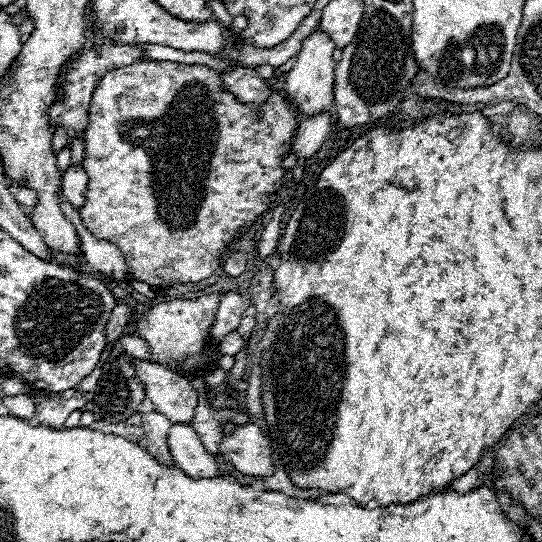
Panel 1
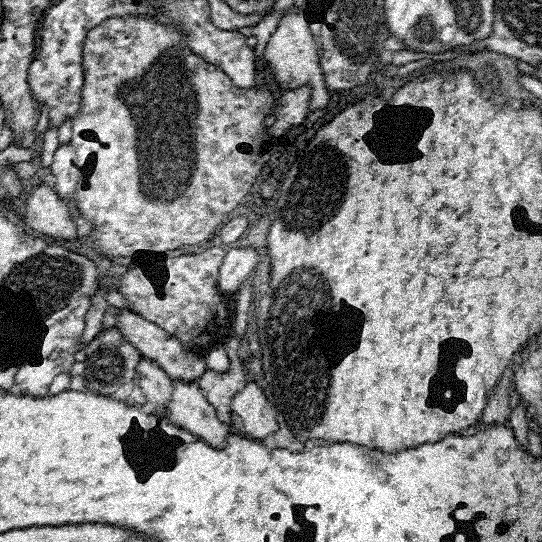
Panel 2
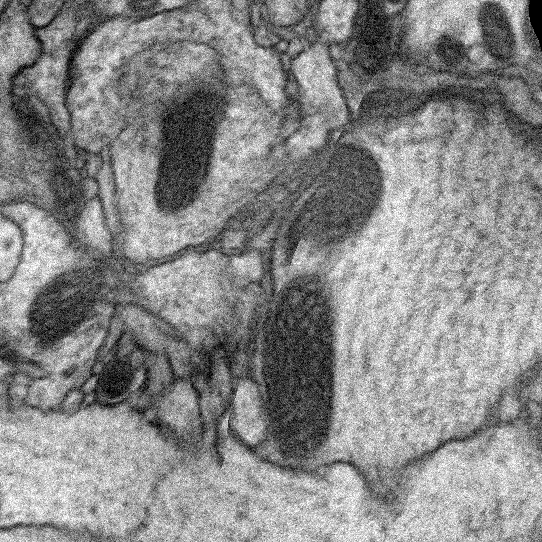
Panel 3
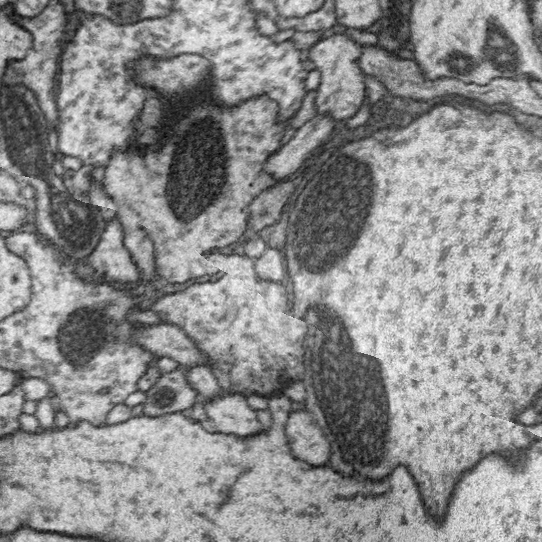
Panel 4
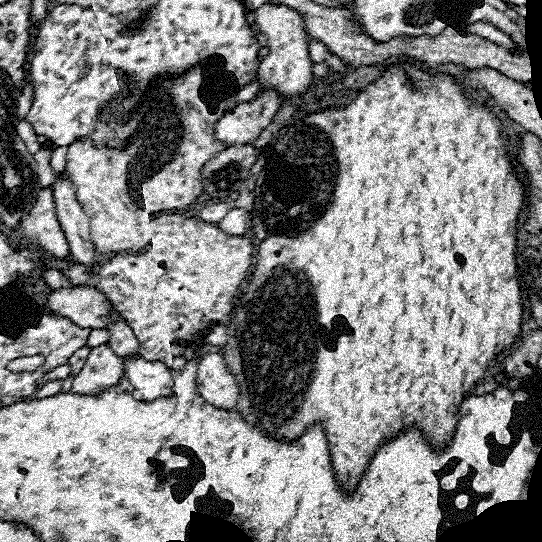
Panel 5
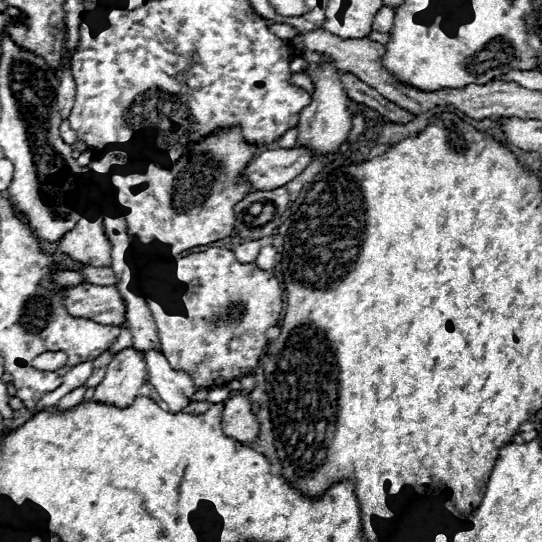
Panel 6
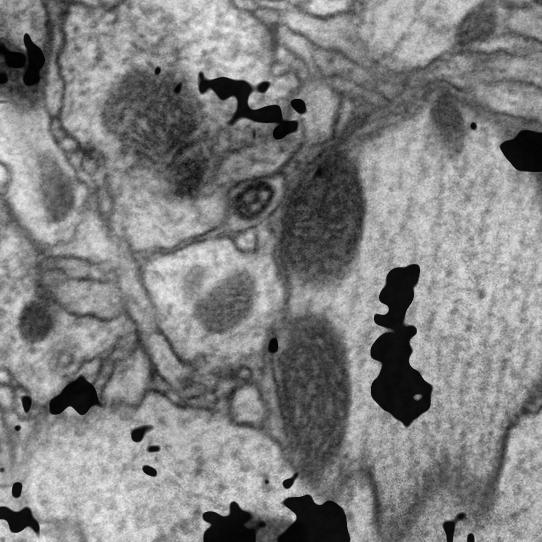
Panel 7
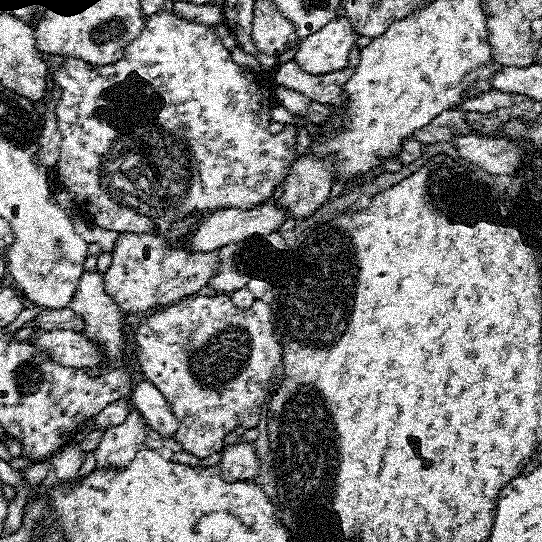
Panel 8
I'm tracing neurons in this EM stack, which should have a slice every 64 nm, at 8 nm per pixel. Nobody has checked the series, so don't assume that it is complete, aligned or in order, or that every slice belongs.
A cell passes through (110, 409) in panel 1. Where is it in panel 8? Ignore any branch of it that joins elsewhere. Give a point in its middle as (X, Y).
(118, 446)

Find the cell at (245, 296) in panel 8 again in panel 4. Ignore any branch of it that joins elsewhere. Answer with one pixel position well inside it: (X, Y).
(256, 247)

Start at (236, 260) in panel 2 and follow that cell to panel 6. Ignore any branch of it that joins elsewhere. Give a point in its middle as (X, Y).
(266, 260)

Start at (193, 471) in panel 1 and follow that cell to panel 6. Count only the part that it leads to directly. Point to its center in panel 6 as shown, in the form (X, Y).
(176, 388)

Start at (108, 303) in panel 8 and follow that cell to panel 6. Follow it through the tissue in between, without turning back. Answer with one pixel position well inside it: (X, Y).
(87, 242)

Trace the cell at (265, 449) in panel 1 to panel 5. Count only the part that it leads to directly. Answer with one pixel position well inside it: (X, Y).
(218, 387)

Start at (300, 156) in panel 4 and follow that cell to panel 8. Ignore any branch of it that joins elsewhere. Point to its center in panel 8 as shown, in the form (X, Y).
(227, 226)

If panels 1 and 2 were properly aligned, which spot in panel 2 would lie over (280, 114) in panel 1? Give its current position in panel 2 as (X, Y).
(262, 75)

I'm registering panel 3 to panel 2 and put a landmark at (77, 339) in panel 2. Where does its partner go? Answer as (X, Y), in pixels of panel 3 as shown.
(96, 351)

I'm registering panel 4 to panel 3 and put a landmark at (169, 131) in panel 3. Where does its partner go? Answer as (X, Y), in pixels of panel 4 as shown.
(173, 136)

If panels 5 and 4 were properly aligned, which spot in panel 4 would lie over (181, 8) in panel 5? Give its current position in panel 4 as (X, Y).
(227, 63)

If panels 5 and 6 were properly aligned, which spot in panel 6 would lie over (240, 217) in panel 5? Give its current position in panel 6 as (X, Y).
(271, 255)

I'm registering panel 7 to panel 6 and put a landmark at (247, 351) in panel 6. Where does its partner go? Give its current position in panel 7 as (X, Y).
(252, 337)

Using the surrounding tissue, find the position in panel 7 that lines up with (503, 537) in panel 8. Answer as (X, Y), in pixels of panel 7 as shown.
(511, 476)

